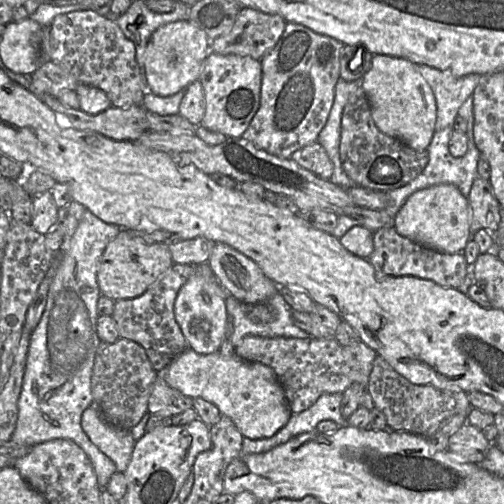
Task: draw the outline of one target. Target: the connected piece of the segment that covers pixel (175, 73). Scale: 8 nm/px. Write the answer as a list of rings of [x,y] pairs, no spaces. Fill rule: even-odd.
[[[190,20],[176,21],[159,27],[151,35],[144,54],[145,74],[151,93],[167,97],[198,80],[204,61],[210,53],[211,40]]]

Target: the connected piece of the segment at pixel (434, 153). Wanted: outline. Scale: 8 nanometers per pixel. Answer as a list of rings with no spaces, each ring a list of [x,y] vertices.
[[[467,125],[467,152],[464,156],[457,158],[453,157],[450,154],[448,148],[451,133],[453,132],[452,126],[440,131],[436,131],[434,133],[433,138],[427,148],[429,161],[424,170],[408,184],[398,189],[386,191],[388,193],[388,204],[384,208],[384,211],[388,216],[394,218],[399,209],[407,200],[407,198],[414,192],[439,184],[452,184],[456,186],[459,189],[459,191],[468,199],[472,184],[474,180],[478,177],[477,164],[480,158],[480,152],[474,143],[473,127],[474,125]]]

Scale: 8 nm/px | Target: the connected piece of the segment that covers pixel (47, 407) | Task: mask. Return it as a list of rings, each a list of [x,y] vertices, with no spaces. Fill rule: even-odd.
[[[89,209],[74,234],[67,237],[60,247],[60,264],[48,291],[45,309],[41,319],[32,331],[27,350],[26,365],[21,392],[18,399],[18,418],[11,441],[24,445],[67,439],[75,442],[89,457],[101,489],[105,489],[111,476],[117,471],[115,463],[106,456],[87,436],[81,426],[81,416],[93,403],[91,376],[100,339],[96,331],[98,318],[97,302],[101,291],[97,283],[98,265],[107,245],[117,236],[121,227],[106,223]]]

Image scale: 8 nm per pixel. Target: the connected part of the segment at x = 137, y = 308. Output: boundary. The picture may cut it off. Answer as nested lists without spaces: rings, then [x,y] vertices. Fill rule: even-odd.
[[[174,263],[142,295],[117,300],[114,303],[112,317],[116,322],[119,337],[141,345],[156,371],[164,370],[188,348],[187,341],[175,319],[174,303],[179,290],[195,271],[195,265]]]

